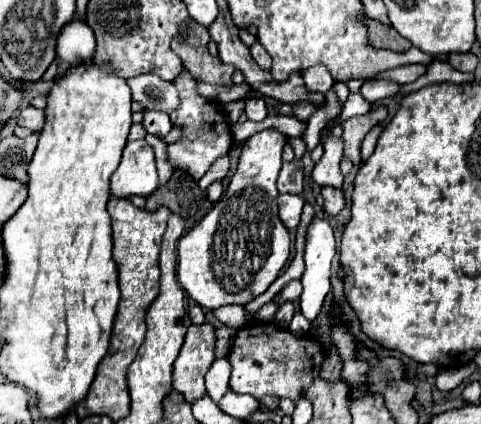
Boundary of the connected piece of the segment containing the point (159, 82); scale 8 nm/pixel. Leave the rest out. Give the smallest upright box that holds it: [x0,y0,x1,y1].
[126,74,178,114]

